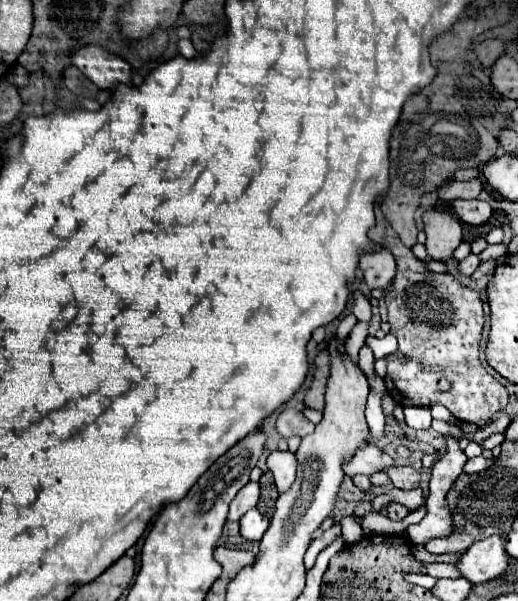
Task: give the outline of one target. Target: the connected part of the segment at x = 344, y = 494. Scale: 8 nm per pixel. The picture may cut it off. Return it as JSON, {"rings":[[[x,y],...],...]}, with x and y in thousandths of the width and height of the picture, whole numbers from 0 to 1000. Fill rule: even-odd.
{"rings":[[[668,792],[660,799],[660,819],[653,819],[653,829],[664,829],[664,832],[683,832],[683,835],[695,835],[703,829],[710,829],[703,819],[695,819],[687,809],[680,809],[680,799]]]}

